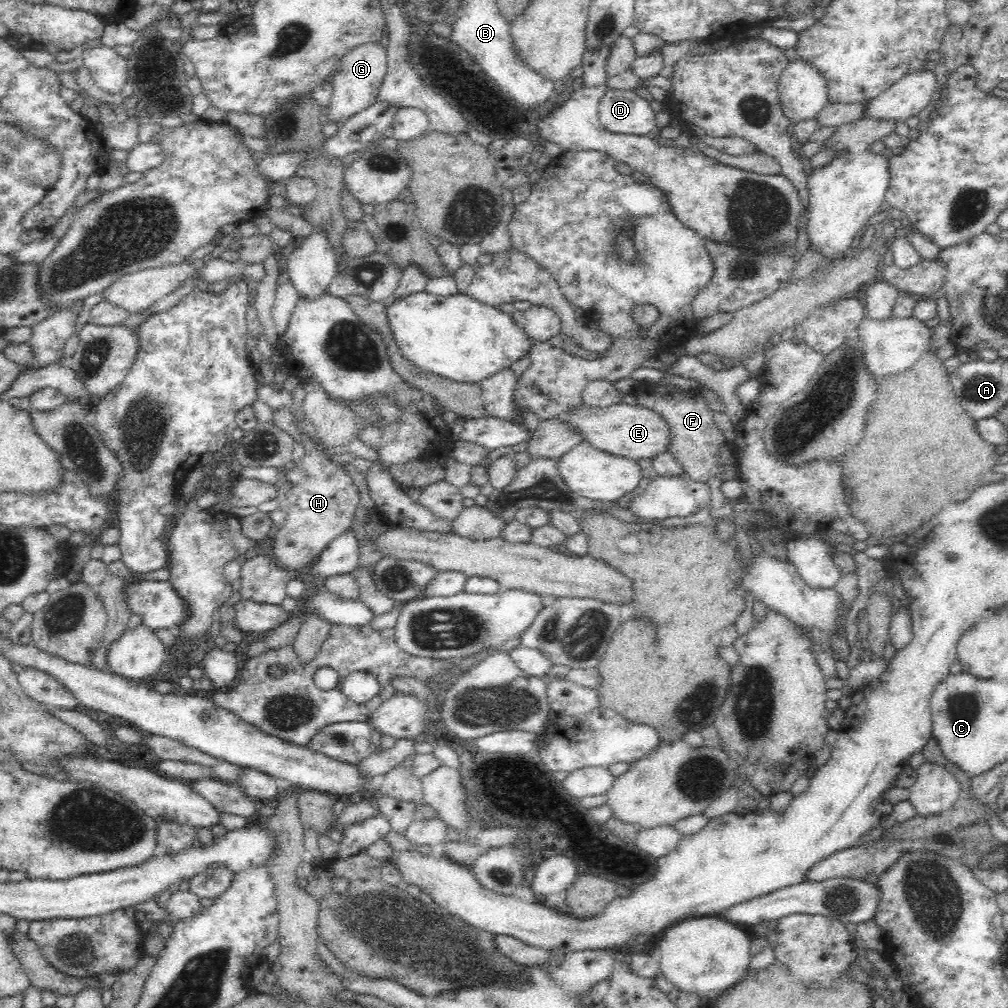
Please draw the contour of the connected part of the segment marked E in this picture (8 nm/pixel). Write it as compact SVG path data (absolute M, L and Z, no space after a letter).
M620 403L604 408L581 405L574 410L568 410L566 415L564 419L576 425L578 431L584 433L584 440L590 441L597 449L637 461L642 458L653 459L662 452L668 452L672 440L676 437L662 413L642 405Z

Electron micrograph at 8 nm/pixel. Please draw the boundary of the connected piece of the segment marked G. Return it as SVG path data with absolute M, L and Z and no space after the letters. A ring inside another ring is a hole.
M379 40L366 41L349 48L348 52L337 61L336 70L333 72L333 94L331 106L325 111L325 120L342 124L359 110L376 103L376 94L387 70L387 58L387 49Z

